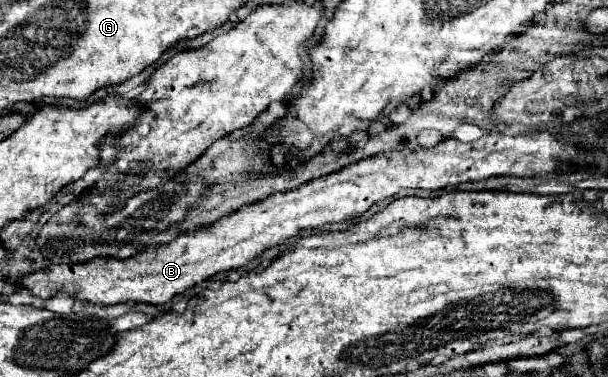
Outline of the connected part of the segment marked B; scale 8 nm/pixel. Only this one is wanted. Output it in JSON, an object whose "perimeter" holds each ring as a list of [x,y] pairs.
{"perimeter":[[[547,131],[525,135],[525,137],[523,135],[509,137],[509,135],[501,135],[501,133],[487,133],[473,143],[461,143],[457,139],[445,139],[431,149],[417,149],[417,151],[411,151],[407,155],[405,155],[405,151],[387,151],[387,155],[381,153],[383,157],[361,159],[361,161],[357,161],[357,163],[353,163],[353,165],[349,165],[349,167],[345,167],[333,175],[313,179],[313,181],[301,185],[299,189],[293,189],[287,193],[273,193],[271,197],[267,197],[259,203],[247,205],[247,207],[239,209],[237,213],[215,221],[207,229],[195,229],[191,233],[183,233],[167,245],[143,249],[137,255],[123,259],[123,261],[99,257],[99,259],[91,259],[85,265],[57,265],[53,271],[47,269],[47,271],[37,271],[37,273],[25,275],[19,281],[19,287],[27,287],[33,295],[37,295],[41,299],[49,299],[55,293],[65,291],[71,297],[79,297],[79,299],[85,299],[91,303],[101,303],[101,305],[115,305],[115,303],[163,305],[163,303],[171,301],[175,295],[191,289],[193,285],[209,279],[215,273],[243,267],[247,261],[261,255],[267,247],[275,247],[275,245],[285,243],[289,237],[297,235],[301,229],[323,227],[323,225],[331,225],[331,223],[345,223],[353,217],[359,217],[377,201],[397,195],[399,189],[403,189],[403,187],[419,187],[419,189],[437,191],[437,189],[443,189],[447,185],[457,185],[457,183],[465,183],[465,181],[483,181],[483,179],[489,179],[493,175],[529,177],[529,175],[545,175],[545,173],[569,173],[569,167],[563,159],[575,157],[579,153],[581,153],[581,149],[577,149],[571,143],[563,143],[563,139],[553,139],[553,135]]]}

